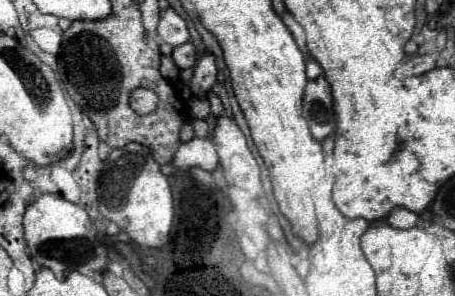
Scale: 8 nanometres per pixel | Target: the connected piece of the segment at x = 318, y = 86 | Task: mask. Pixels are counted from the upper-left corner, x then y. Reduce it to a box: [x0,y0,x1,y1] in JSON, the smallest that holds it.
[303,76,335,140]

